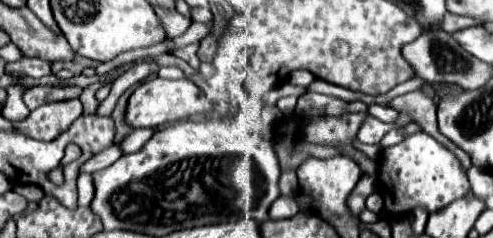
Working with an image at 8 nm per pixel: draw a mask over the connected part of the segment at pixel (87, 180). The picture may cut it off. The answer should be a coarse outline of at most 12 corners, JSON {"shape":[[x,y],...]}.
{"shape":[[79,175],[79,205],[91,205],[95,197],[93,175]]}

